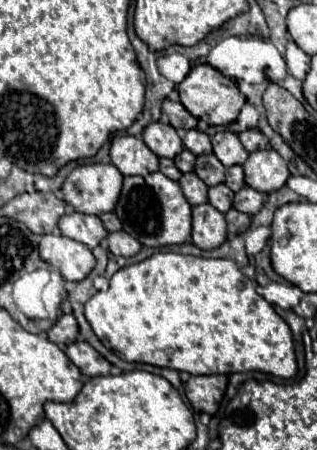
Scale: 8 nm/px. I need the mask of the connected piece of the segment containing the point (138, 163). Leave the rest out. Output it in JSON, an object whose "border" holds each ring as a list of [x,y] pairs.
{"border":[[[115,136],[111,142],[111,162],[123,176],[145,176],[159,170],[159,158],[137,136]]]}

